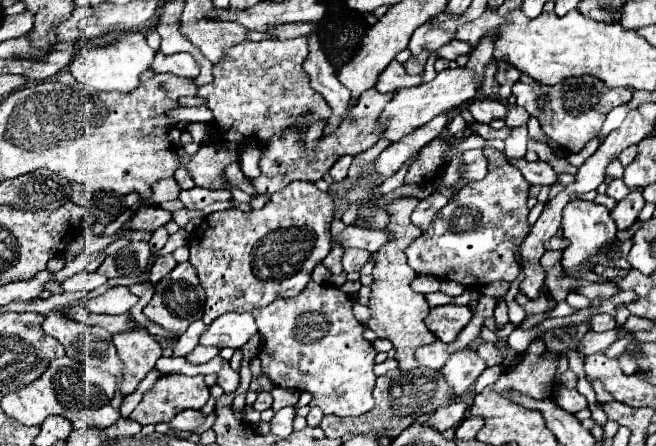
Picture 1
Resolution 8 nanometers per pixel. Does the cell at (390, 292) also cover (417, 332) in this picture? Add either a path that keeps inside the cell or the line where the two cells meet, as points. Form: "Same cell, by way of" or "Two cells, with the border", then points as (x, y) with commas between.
Same cell, by way of (411, 320)

